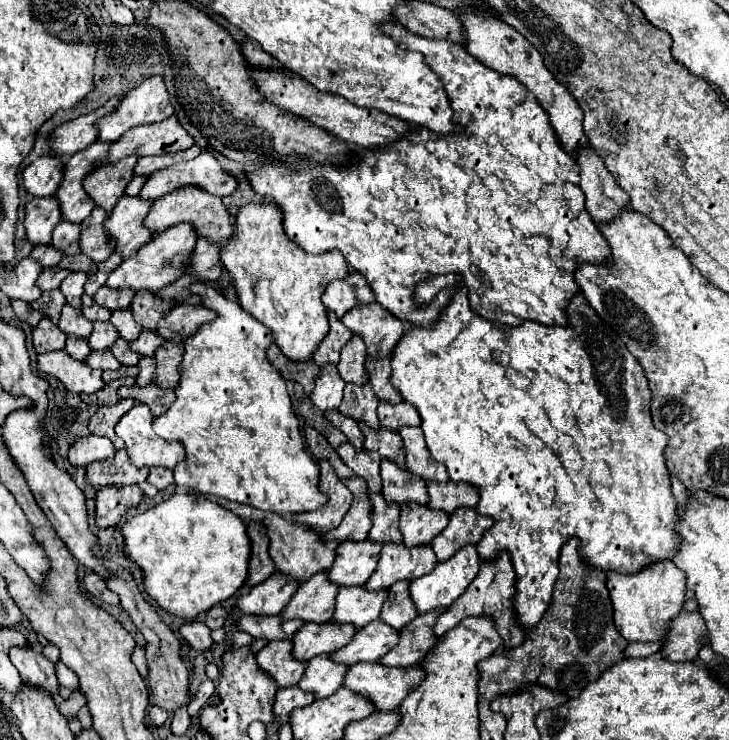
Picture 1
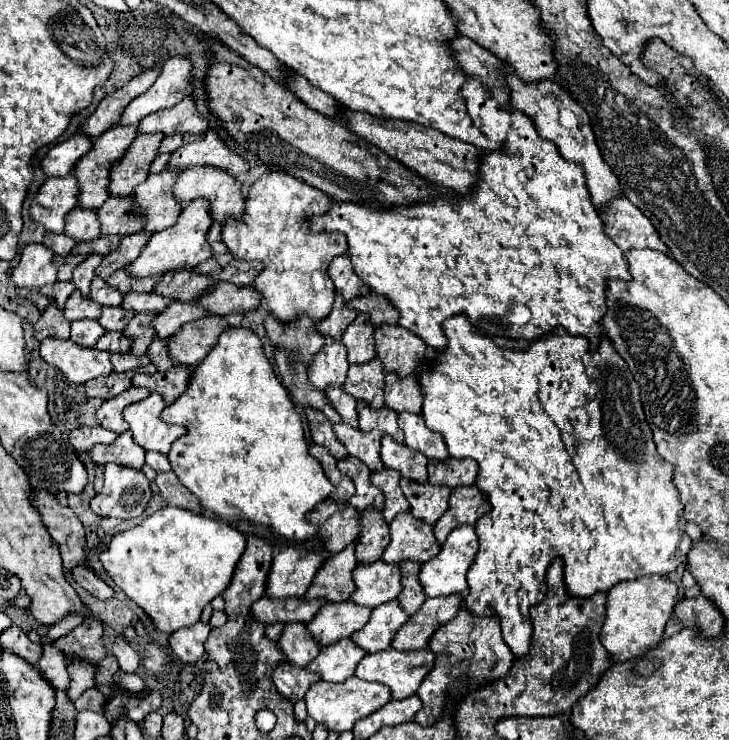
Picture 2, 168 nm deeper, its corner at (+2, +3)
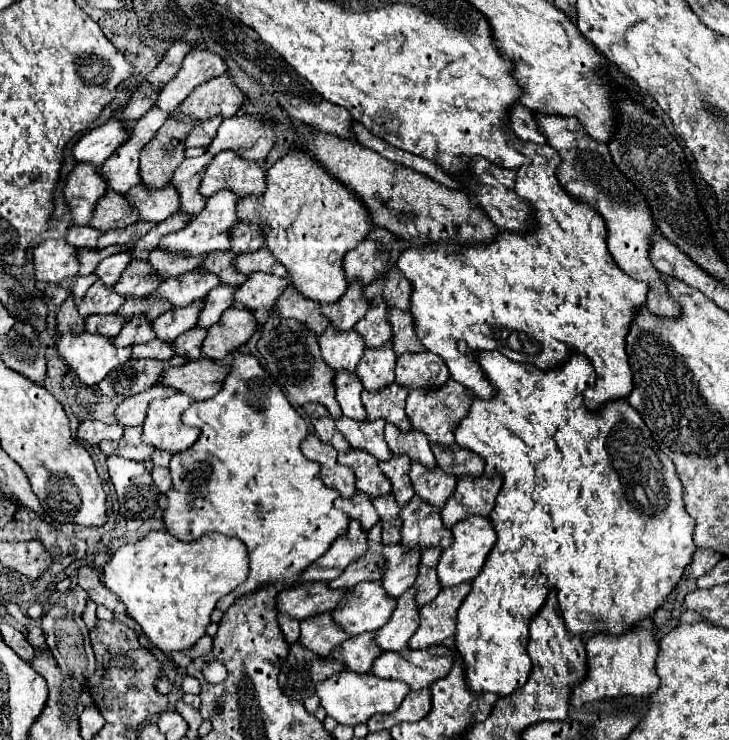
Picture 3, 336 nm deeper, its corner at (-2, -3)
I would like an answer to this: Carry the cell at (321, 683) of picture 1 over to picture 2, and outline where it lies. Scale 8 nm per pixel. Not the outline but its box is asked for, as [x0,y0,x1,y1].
[307,637,367,683]

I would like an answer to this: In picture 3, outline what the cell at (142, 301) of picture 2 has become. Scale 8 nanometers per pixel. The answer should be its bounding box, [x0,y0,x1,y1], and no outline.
[149,271,219,309]

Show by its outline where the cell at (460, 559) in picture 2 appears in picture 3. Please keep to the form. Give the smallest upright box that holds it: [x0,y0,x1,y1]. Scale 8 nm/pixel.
[437,517,495,587]

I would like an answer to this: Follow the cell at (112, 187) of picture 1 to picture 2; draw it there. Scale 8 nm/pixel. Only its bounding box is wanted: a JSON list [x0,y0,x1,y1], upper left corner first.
[111,133,163,195]

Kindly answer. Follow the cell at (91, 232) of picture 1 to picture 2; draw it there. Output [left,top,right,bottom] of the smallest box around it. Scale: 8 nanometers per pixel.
[97,195,145,235]

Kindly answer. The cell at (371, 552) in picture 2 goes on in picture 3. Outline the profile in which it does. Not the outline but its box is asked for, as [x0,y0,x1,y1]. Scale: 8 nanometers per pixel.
[373,495,401,545]

